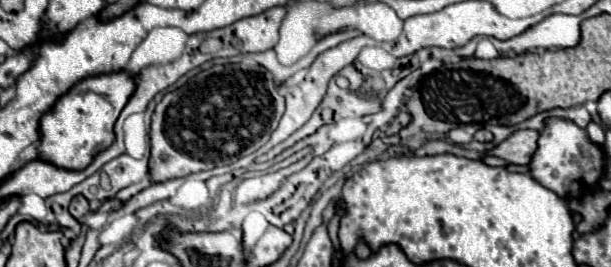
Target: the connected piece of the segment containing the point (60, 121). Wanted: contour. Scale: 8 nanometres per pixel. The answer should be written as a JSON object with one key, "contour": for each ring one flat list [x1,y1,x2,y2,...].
{"contour":[[127,69,85,77,79,83,75,83,41,117,41,145,37,147,37,159,67,171,83,171,85,167,89,167,95,155,111,147,111,143,115,141,115,121,133,97,135,89,135,75,131,75]]}

